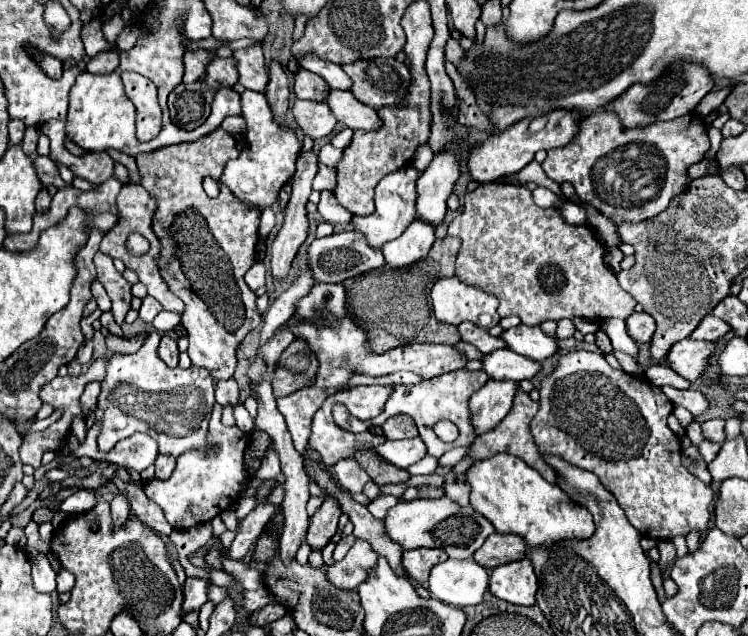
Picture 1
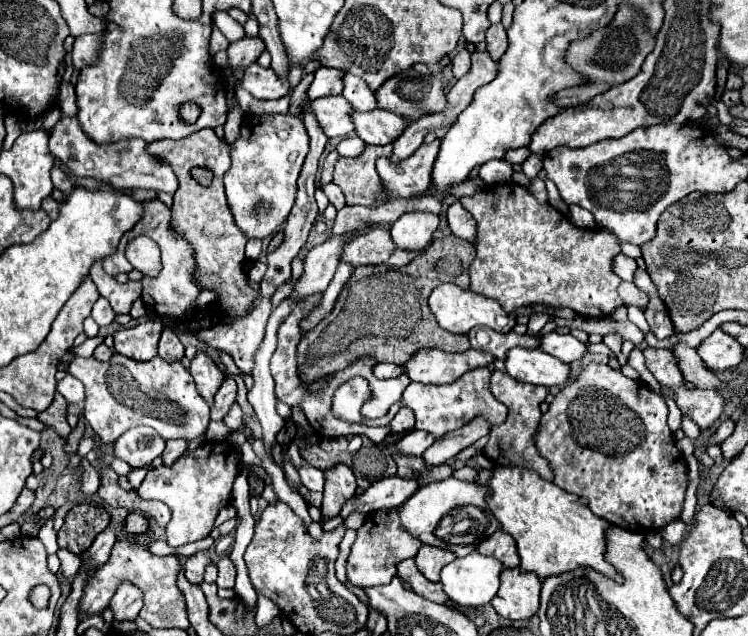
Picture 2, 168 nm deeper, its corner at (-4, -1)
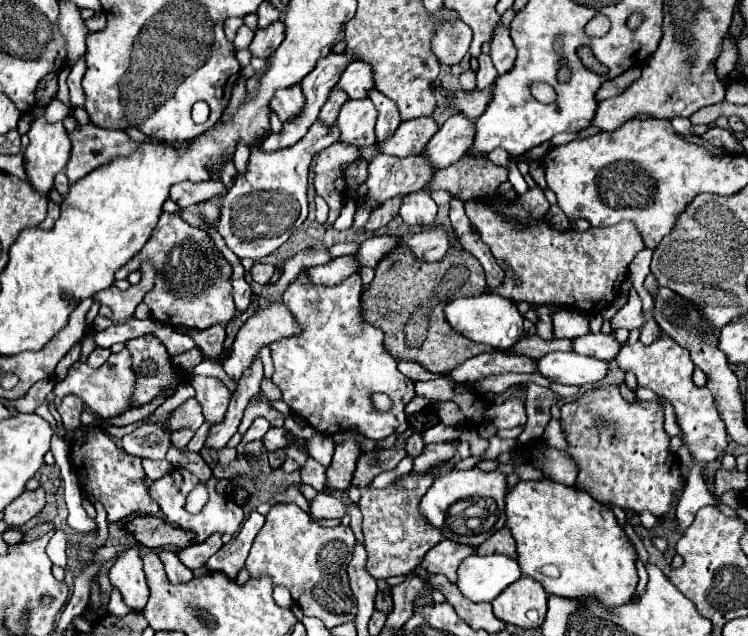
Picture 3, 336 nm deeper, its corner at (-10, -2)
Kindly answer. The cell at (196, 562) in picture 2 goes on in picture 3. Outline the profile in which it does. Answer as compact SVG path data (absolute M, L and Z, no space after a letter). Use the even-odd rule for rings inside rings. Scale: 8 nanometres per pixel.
M215 534L215 536L209 536L207 542L203 544L191 544L183 550L179 550L179 560L189 568L189 570L197 570L201 566L207 564L207 560L223 546L221 542L221 534Z

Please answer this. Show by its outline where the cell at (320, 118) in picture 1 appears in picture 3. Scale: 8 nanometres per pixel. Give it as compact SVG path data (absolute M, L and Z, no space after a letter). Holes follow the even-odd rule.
M347 100L339 110L337 128L345 144L375 144L375 106L369 100Z

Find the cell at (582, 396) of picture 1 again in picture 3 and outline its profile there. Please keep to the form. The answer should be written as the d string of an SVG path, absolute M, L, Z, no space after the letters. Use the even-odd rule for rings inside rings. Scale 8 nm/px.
M601 384L581 394L577 400L563 404L559 420L567 440L567 454L579 468L575 488L591 494L605 508L619 506L625 512L633 514L641 514L647 510L657 518L665 518L671 512L671 508L679 502L683 494L683 478L677 456L669 452L671 438L663 428L665 416L663 406L659 402L627 402L615 384Z

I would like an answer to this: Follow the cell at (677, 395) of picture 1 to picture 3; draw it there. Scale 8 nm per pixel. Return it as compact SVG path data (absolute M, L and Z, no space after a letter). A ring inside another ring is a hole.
M671 338L655 340L651 346L643 346L641 342L637 342L635 346L623 344L621 352L615 356L615 362L625 372L633 370L637 374L639 386L651 388L655 394L667 398L673 404L677 422L683 430L681 440L689 446L691 456L695 456L701 462L711 462L727 450L727 432L725 432L725 424L717 412L715 396L711 394L711 390L697 388L691 382L695 364L693 364L687 348L681 348Z

